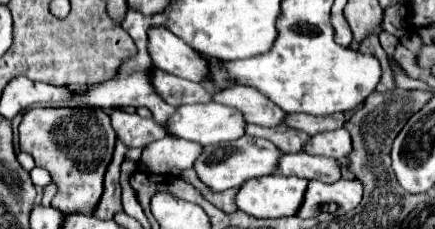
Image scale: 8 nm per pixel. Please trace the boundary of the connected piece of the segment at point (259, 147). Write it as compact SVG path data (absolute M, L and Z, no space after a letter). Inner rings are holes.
M242 135L236 141L216 143L216 145L204 147L204 153L198 157L194 169L196 169L198 177L210 189L226 191L226 189L232 189L232 187L242 187L248 179L272 175L278 169L280 157L282 157L282 153L268 139L256 139L256 137L250 137L250 135Z

